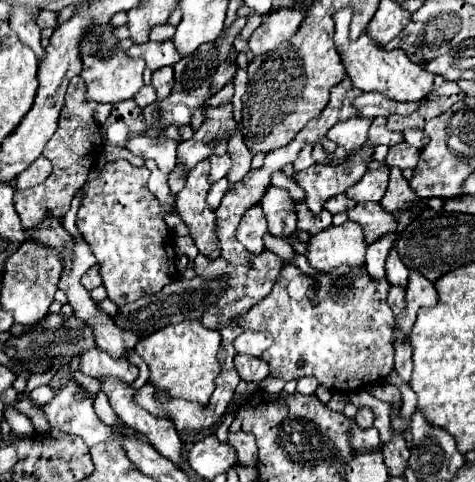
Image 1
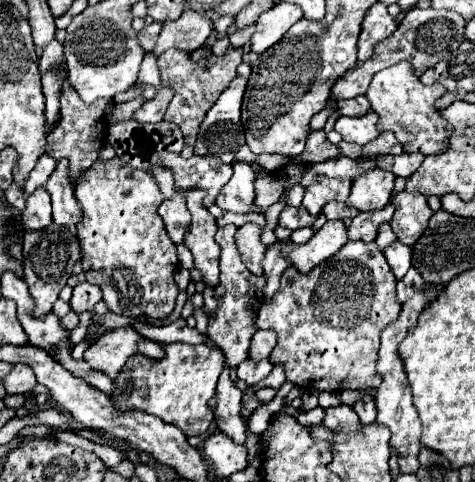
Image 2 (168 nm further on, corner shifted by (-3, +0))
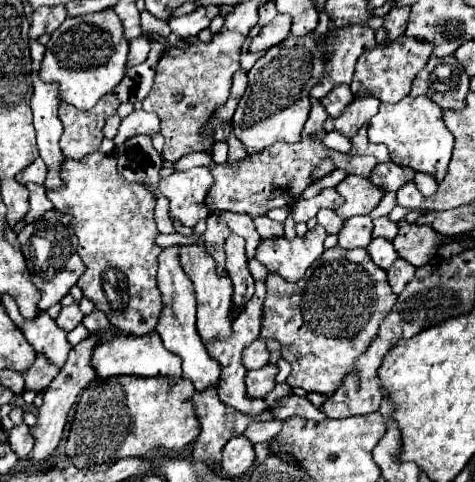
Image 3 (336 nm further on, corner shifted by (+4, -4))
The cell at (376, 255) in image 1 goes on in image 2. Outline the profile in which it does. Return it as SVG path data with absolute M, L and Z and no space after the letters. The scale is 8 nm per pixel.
M388 222L380 224L380 228L378 228L378 236L376 236L376 244L378 244L380 248L386 248L386 246L392 244L394 240L396 240L396 234L392 232L390 224L388 224Z

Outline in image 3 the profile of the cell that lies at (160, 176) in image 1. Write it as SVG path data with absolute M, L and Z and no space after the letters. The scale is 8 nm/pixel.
M169 246L163 248L159 254L159 288L165 300L165 312L155 330L161 336L165 348L183 360L183 376L193 380L197 392L203 392L207 388L217 388L221 378L221 364L207 354L207 350L203 348L203 340L195 328L195 292L191 280L181 270L177 252L179 246Z

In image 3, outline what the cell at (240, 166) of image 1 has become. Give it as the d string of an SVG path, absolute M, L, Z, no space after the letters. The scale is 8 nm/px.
M211 212L211 216L217 216L219 220L223 220L231 232L243 236L247 240L247 258L255 256L255 250L261 242L259 232L255 230L253 218L249 214L237 214L237 212Z

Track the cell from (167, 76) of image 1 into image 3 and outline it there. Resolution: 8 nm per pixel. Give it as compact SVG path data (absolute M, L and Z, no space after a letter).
M135 110L123 118L117 136L113 138L115 144L123 144L127 138L137 134L159 134L159 118L155 114L147 114L145 110Z

